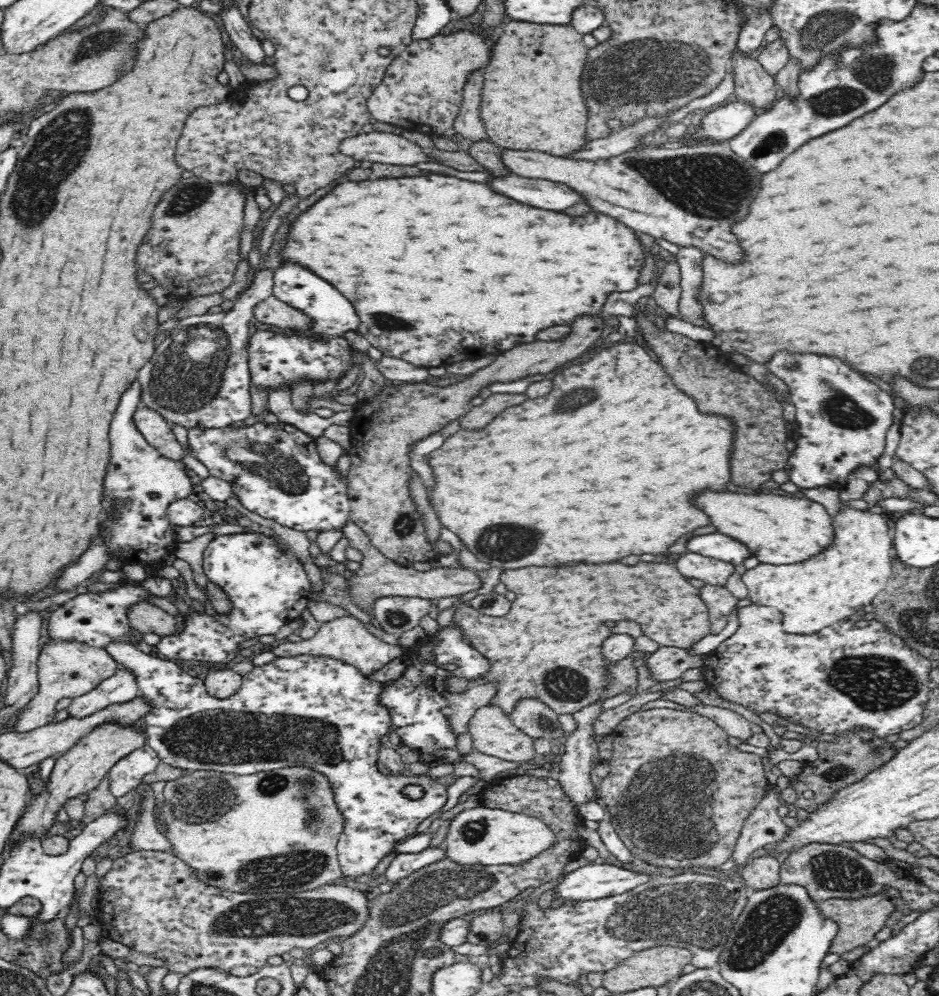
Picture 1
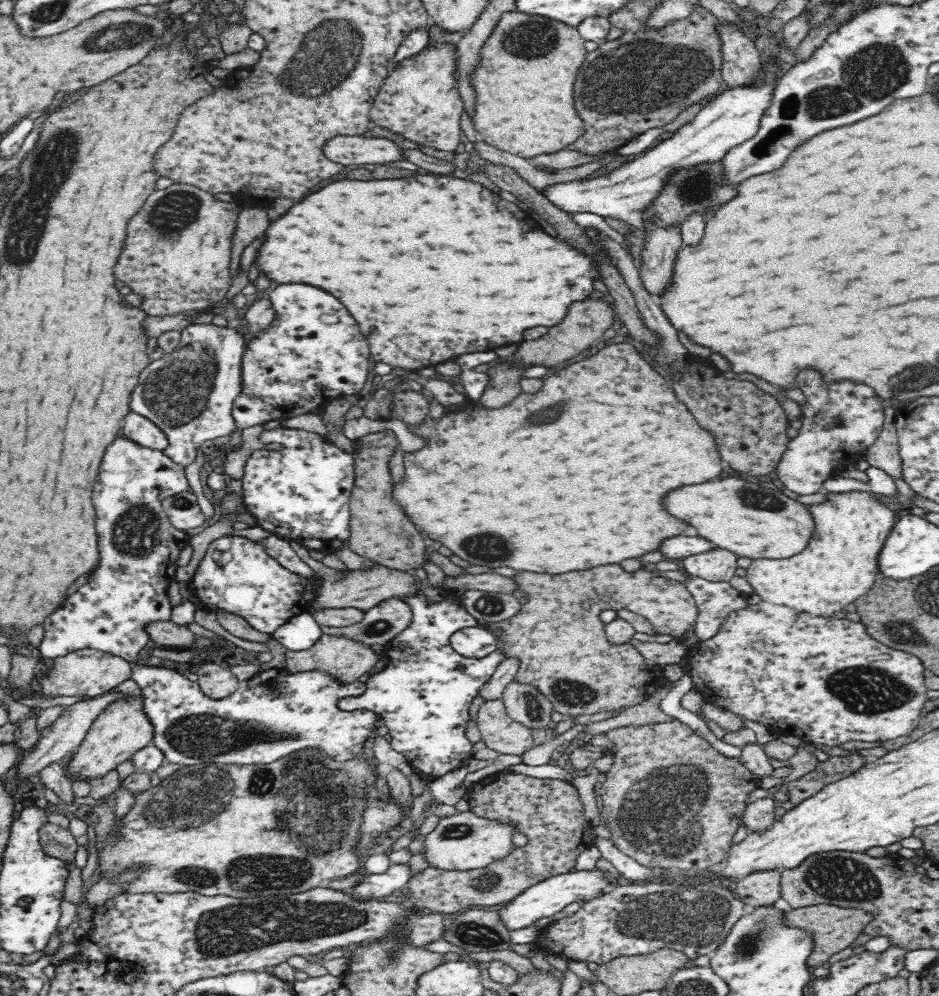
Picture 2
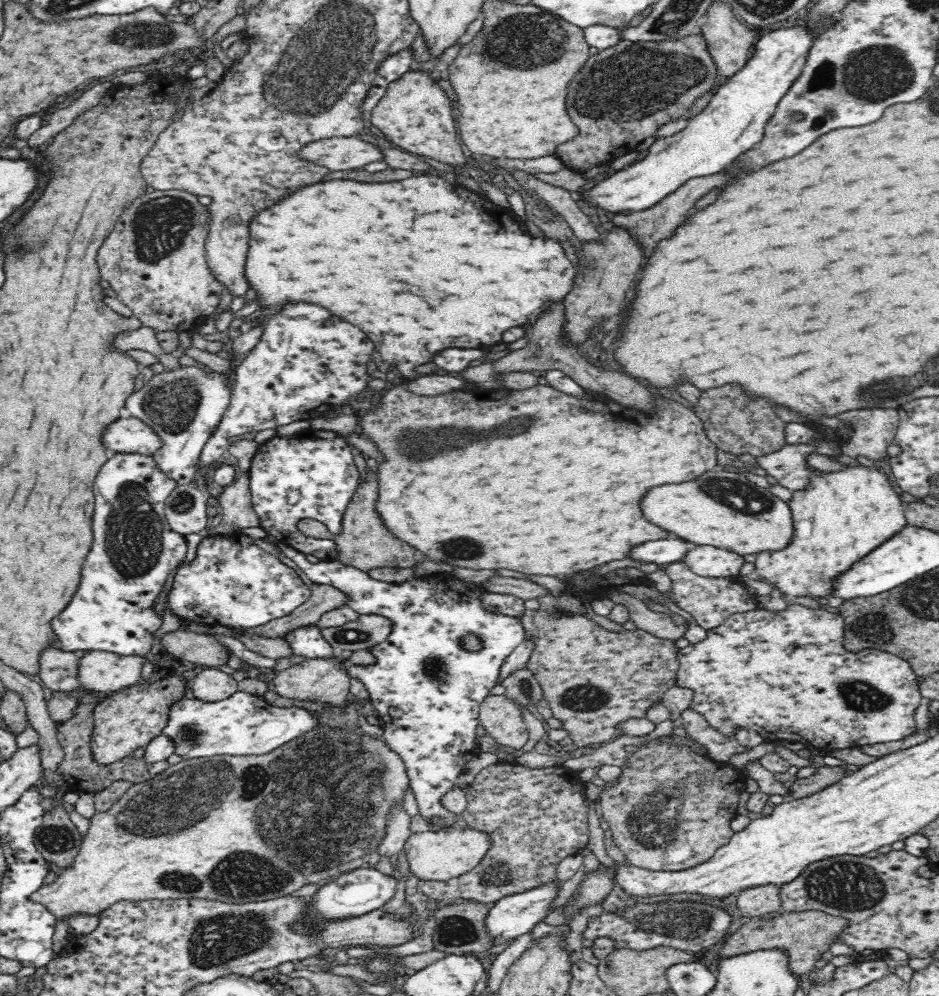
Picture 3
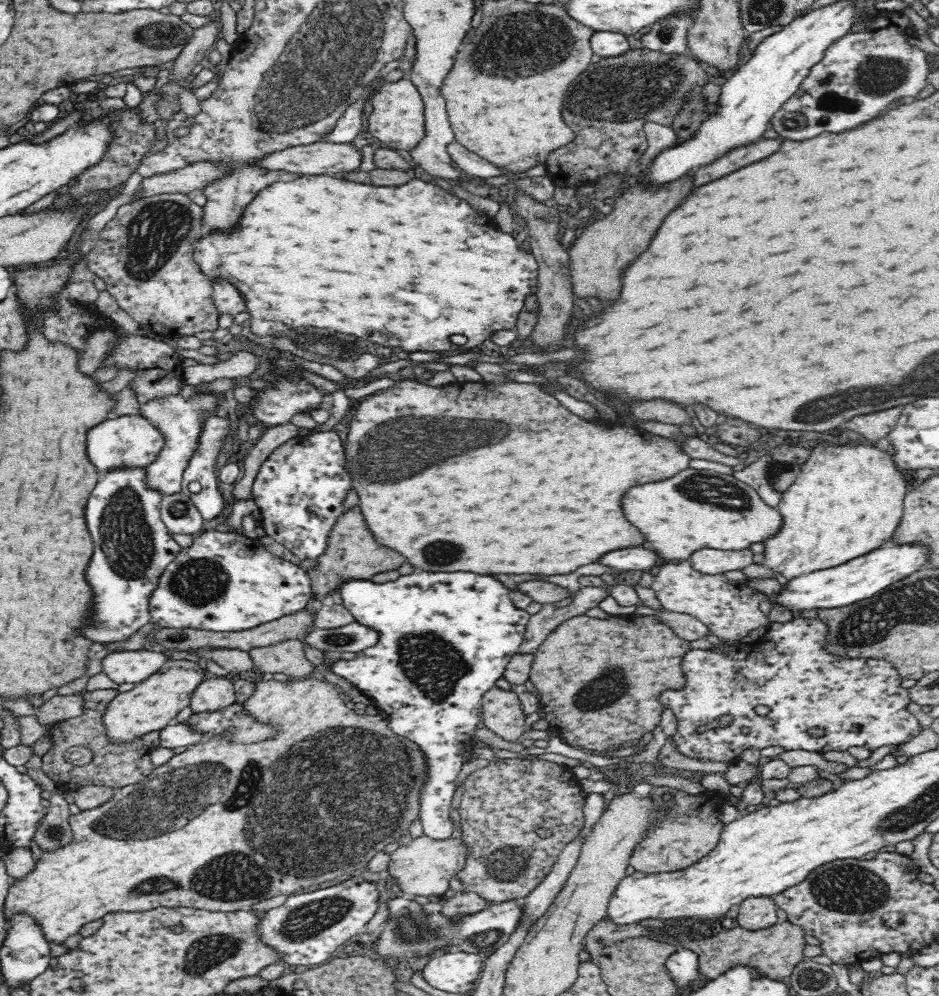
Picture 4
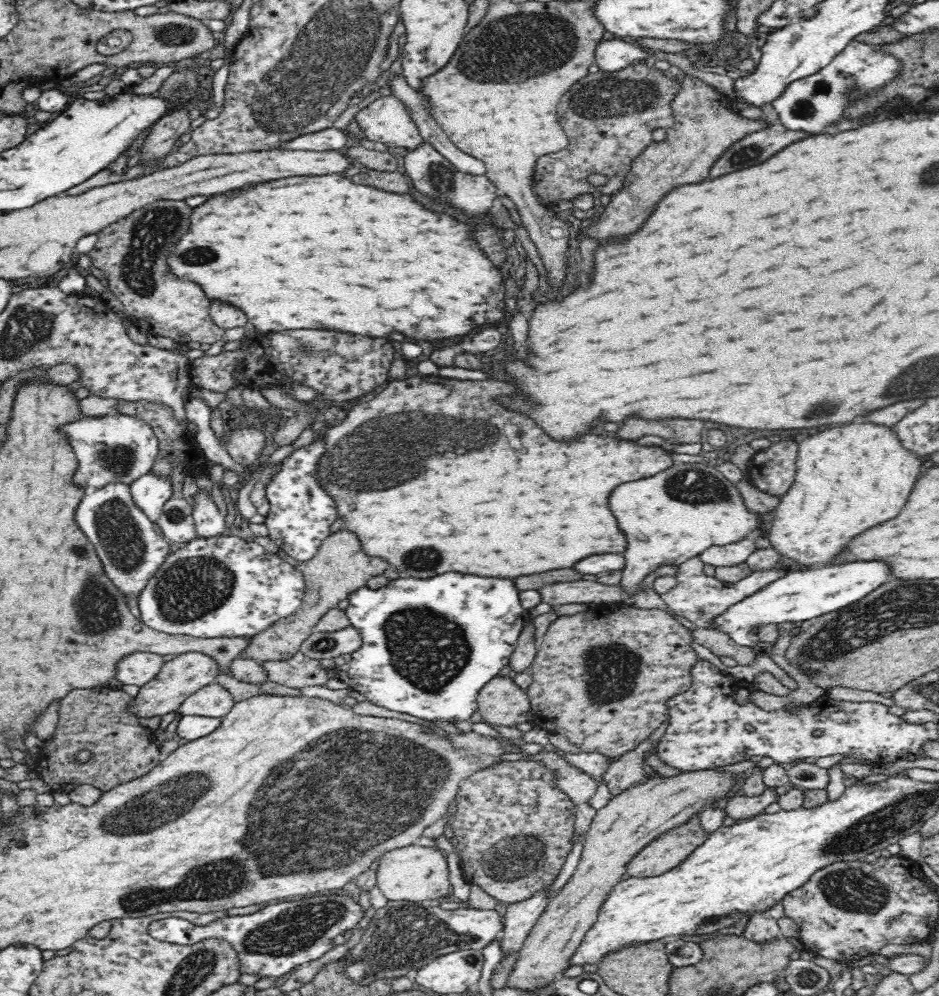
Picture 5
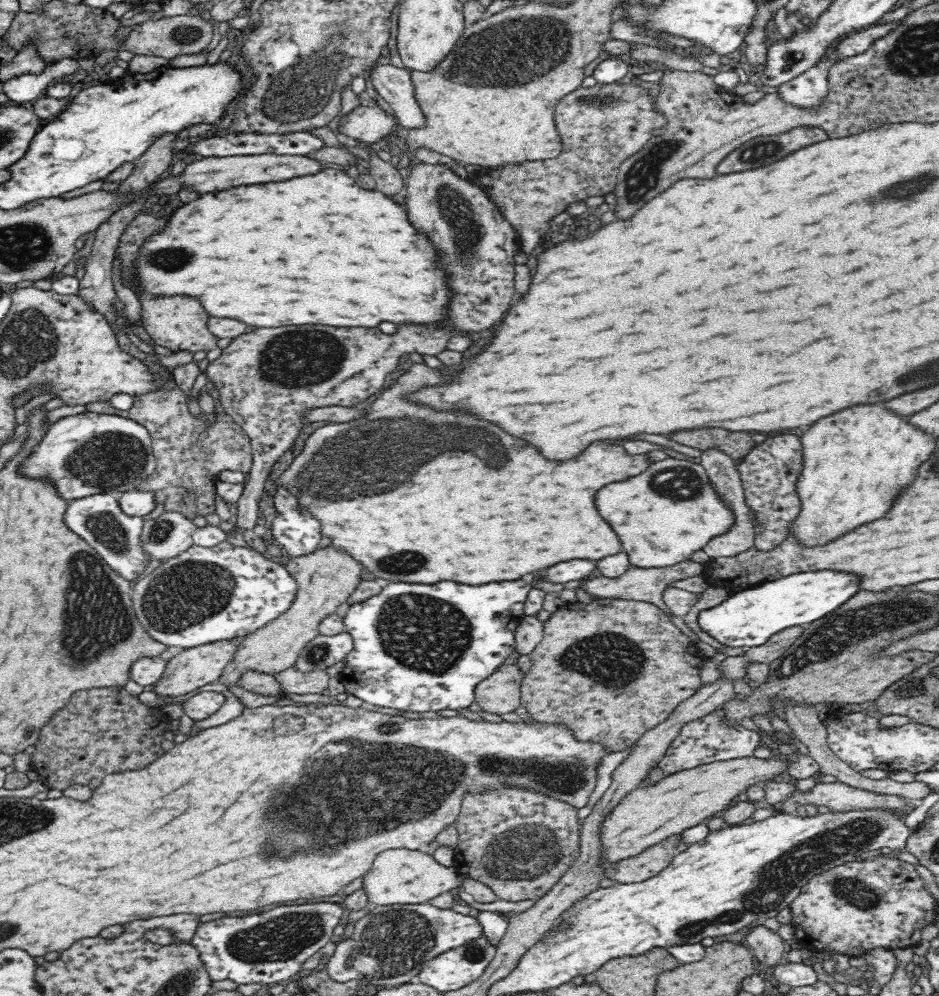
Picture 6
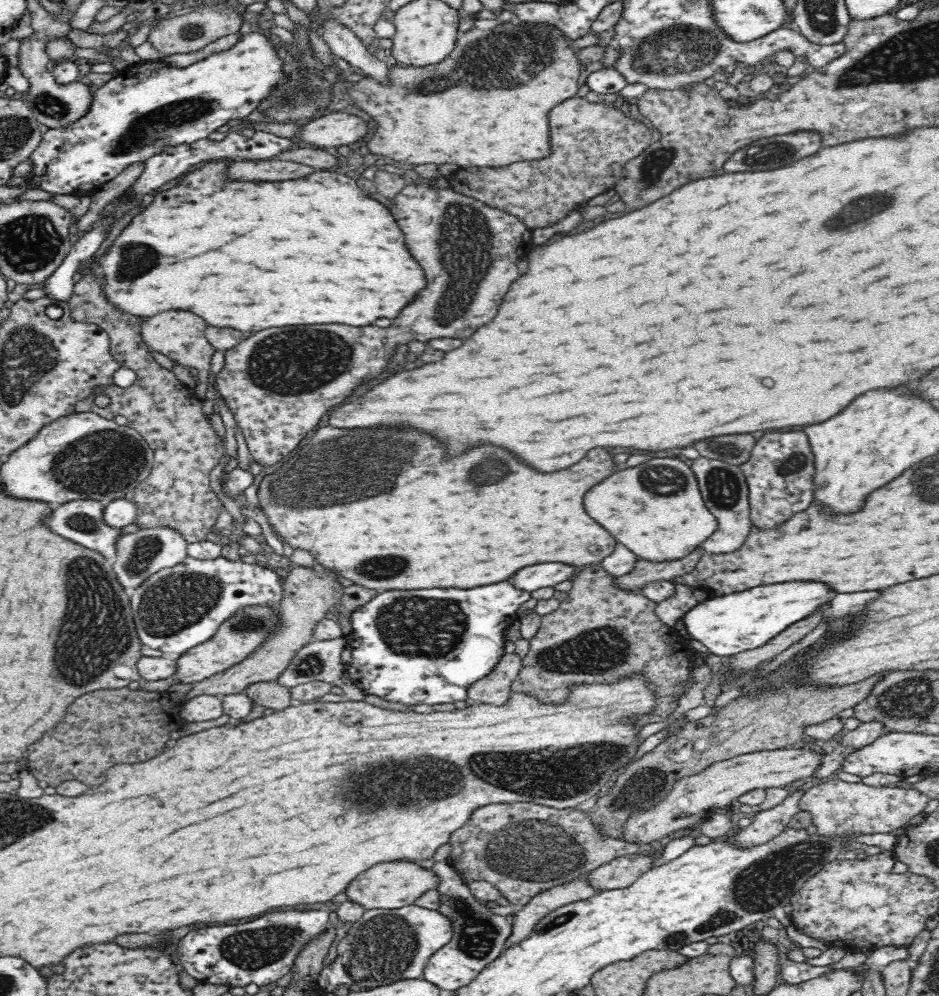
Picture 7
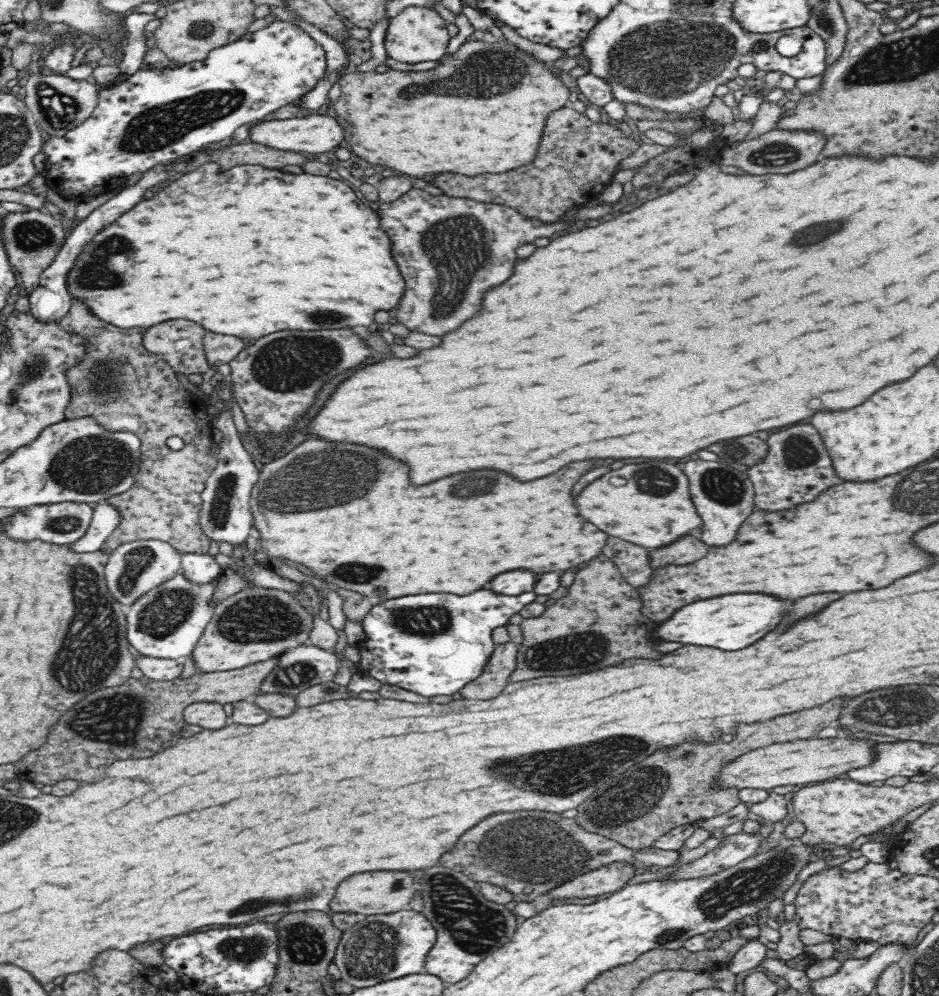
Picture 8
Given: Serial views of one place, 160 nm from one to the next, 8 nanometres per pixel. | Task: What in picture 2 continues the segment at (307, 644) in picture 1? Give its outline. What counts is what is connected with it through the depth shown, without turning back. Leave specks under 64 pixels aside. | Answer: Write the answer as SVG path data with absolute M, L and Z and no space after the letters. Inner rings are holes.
M322 634L320 640L308 650L302 652L286 652L286 673L299 673L306 671L320 671L328 675L332 675L336 683L340 685L350 684L357 681L360 676L367 673L372 666L376 665L380 660L385 659L385 652L376 654L370 649L370 645L358 643L346 639L346 637L337 637Z

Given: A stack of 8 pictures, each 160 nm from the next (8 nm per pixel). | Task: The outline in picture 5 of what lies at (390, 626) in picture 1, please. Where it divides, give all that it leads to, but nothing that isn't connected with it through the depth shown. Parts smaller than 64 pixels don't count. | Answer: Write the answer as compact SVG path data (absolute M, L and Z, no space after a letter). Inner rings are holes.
M350 626L336 632L315 631L301 644L301 652L318 661L338 660L342 656L351 656L360 646L362 637Z

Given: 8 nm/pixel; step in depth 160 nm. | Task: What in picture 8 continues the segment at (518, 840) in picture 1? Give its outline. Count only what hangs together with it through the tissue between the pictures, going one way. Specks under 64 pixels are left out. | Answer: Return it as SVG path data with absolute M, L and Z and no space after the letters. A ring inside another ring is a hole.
M364 872L346 878L338 886L329 909L330 913L356 913L362 916L393 913L407 908L414 892L414 880L408 872Z

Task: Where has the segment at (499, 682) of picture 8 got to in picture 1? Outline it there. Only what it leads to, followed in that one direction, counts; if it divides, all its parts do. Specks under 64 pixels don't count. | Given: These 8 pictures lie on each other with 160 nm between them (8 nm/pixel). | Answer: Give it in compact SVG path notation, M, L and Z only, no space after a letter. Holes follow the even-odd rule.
M488 704L478 708L467 724L467 732L473 740L473 749L483 754L490 754L510 762L527 762L535 753L534 742L531 736L522 732L509 717L509 713L495 704Z

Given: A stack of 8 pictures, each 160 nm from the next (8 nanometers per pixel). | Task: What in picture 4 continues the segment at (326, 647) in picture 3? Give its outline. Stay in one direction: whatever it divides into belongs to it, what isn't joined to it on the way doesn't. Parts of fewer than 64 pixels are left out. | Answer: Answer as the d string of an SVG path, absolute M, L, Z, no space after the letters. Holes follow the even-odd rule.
M412 572L385 584L352 580L346 582L339 593L355 620L376 631L378 642L356 653L353 660L328 662L329 668L370 696L389 720L389 727L422 749L429 770L418 814L423 834L434 840L449 839L454 835L450 819L450 802L456 788L454 780L460 768L472 758L476 724L483 711L482 694L495 686L494 682L503 676L507 664L519 652L530 616L526 610L514 606L512 590L502 582L474 572ZM578 615L564 620L559 624L545 639L544 645L538 654L535 655L534 663L531 666L529 679L539 696L540 709L544 713L543 718L549 722L550 729L556 730L570 746L578 747L586 751L596 751L604 753L608 750L623 748L624 743L639 740L642 734L653 732L660 726L663 706L660 701L662 692L668 689L680 690L685 687L686 677L682 671L682 662L684 656L693 650L690 641L684 640L678 636L669 624L662 622L656 616L640 615L612 615L605 618L593 618L586 615Z

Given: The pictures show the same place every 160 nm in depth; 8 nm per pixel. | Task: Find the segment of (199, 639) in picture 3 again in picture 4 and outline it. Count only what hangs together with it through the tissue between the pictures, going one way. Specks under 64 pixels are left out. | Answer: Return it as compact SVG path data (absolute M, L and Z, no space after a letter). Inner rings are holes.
M196 649L189 651L192 654L202 657L202 660L212 660L228 671L229 677L237 678L242 672L255 669L254 662L249 652L242 652L236 649Z

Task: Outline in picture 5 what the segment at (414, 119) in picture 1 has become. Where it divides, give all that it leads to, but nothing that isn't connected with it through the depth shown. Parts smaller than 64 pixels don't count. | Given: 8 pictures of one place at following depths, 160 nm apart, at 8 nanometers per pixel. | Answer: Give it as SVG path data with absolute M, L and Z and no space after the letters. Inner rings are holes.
M394 95L374 100L356 113L354 120L371 144L382 142L413 151L424 143L410 113L398 99L394 99Z

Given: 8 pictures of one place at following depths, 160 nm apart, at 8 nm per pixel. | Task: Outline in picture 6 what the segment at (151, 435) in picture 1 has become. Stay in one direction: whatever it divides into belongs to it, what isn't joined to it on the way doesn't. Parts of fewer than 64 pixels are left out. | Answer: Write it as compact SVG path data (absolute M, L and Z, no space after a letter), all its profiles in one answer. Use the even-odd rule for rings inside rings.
M85 411L51 424L22 462L20 474L50 480L64 500L76 500L98 493L118 497L123 492L135 491L156 465L148 429L128 417Z

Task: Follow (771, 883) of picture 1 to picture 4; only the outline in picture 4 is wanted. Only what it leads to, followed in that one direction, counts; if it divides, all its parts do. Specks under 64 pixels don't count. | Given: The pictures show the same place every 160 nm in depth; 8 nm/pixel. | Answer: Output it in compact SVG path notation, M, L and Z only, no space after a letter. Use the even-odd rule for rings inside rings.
M752 897L739 904L731 922L746 930L762 930L779 922L777 908L773 897Z

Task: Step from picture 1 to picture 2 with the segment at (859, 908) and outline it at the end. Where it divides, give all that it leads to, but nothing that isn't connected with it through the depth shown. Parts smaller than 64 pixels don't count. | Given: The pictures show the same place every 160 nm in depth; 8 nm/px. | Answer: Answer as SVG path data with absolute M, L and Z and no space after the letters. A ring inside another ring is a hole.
M819 904L797 909L788 908L782 914L782 923L786 927L802 929L802 931L806 931L806 935L812 937L812 952L806 958L806 965L812 969L821 966L832 954L841 954L845 948L849 948L862 928L870 923L870 920L870 913L866 913L864 910L842 908L835 904Z

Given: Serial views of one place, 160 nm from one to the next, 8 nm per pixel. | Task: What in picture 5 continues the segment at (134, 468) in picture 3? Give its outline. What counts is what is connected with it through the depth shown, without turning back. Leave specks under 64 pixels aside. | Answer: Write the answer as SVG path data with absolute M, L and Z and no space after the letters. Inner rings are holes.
M112 483L104 488L88 490L76 508L76 524L96 546L108 578L127 599L138 597L170 555L171 546L161 538L156 525L142 509L136 507L126 484Z

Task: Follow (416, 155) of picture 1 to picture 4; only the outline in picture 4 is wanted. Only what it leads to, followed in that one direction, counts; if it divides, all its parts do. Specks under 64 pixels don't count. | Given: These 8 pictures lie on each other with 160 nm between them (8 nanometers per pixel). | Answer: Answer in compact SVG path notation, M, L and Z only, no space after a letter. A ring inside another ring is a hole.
M318 141L309 145L298 145L278 152L270 152L256 160L254 166L268 170L286 170L292 174L336 174L356 170L362 162L359 142L330 144Z

